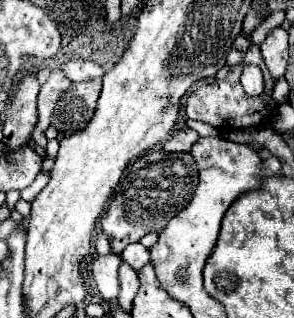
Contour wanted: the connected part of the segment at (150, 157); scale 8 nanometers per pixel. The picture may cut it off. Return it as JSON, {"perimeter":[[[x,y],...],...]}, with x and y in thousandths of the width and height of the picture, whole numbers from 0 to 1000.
{"perimeter":[[[561,472],[500,478],[473,491],[418,547],[418,566],[391,591],[384,629],[364,667],[344,679],[350,730],[371,748],[378,792],[412,799],[446,761],[473,761],[507,730],[548,730],[582,679],[602,679],[643,635],[670,591],[677,541],[663,503],[636,478],[582,484]]]}

